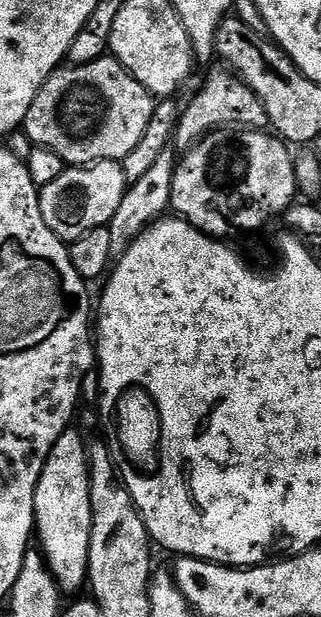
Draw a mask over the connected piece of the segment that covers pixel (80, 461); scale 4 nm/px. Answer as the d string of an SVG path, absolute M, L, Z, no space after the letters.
M69 428L62 436L58 436L58 444L50 452L46 464L42 468L42 476L38 480L38 488L34 496L34 512L36 513L35 537L48 570L56 578L61 591L85 589L88 581L88 549L90 548L90 532L92 531L92 509L90 508L90 472L88 457L84 447L84 435L79 429Z

